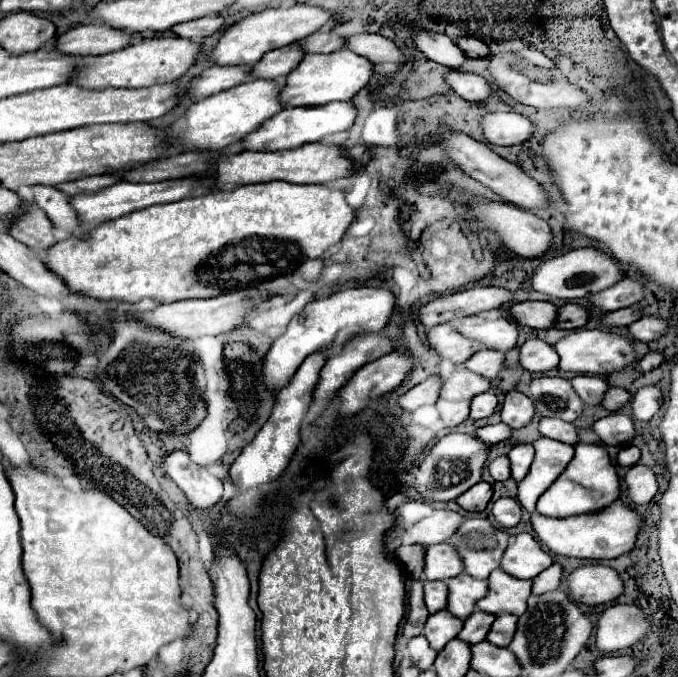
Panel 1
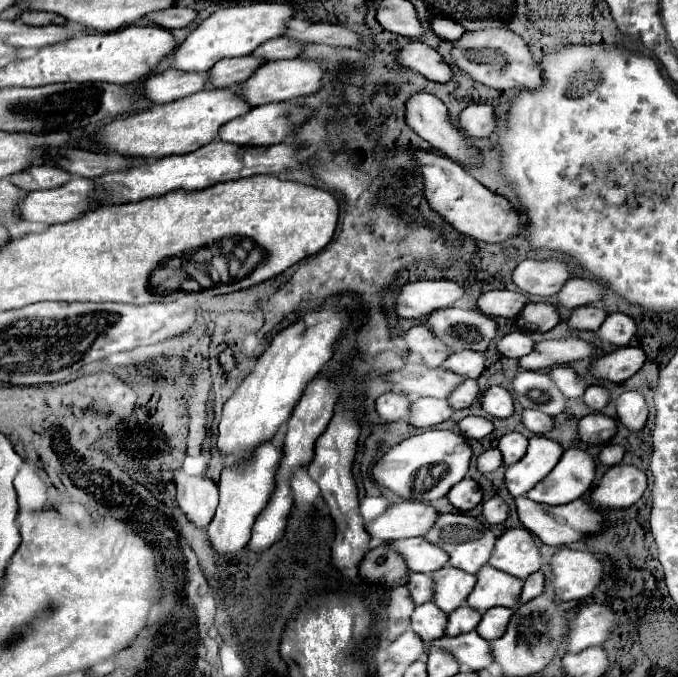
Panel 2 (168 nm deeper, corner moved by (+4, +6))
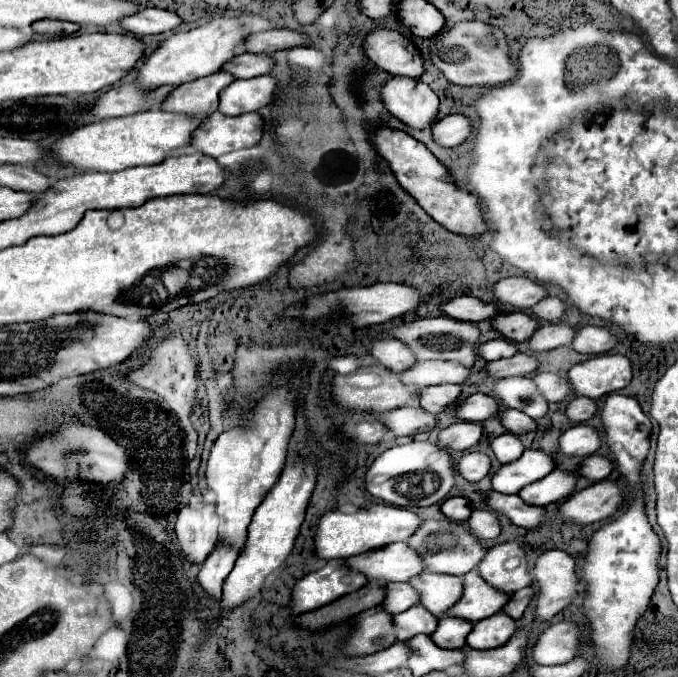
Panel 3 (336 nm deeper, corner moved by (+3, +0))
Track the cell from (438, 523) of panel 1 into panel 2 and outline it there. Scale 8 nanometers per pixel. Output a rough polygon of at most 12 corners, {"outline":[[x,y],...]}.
{"outline":[[399,502],[365,524],[389,542],[425,536],[437,520],[427,502]]}

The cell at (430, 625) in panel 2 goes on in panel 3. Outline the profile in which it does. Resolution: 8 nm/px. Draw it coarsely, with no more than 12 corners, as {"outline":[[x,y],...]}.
{"outline":[[422,604],[396,614],[398,640],[432,636],[438,618]]}

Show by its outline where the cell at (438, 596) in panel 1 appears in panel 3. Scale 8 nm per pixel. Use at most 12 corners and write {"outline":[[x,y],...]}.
{"outline":[[408,582],[388,584],[384,608],[400,612],[420,600]]}

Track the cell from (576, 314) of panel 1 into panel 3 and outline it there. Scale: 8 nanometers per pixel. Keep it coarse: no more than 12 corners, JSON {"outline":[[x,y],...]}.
{"outline":[[526,312],[498,314],[492,326],[512,342],[526,342],[540,322]]}

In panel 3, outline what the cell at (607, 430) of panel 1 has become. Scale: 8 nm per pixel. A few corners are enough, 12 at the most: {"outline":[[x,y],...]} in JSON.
{"outline":[[576,424],[560,436],[568,456],[590,456],[602,440],[594,426]]}

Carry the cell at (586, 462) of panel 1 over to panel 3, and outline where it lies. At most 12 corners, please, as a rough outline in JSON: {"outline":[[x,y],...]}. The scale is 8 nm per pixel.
{"outline":[[556,468],[518,496],[532,506],[558,504],[574,494],[576,474]]}

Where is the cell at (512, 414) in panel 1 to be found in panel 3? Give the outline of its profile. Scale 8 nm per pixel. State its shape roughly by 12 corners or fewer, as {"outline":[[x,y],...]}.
{"outline":[[472,394],[458,404],[456,416],[484,422],[498,414],[490,394]]}

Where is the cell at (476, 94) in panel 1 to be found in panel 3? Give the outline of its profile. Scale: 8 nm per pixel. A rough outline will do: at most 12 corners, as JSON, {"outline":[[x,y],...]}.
{"outline":[[374,30],[364,52],[392,76],[426,70],[416,44],[394,30]]}

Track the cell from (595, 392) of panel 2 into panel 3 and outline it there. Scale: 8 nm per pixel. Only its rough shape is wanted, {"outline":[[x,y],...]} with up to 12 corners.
{"outline":[[574,398],[566,408],[568,418],[586,422],[596,412],[596,402]]}

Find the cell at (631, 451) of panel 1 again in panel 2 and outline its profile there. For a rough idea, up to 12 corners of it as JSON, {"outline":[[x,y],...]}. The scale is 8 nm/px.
{"outline":[[607,444],[599,452],[599,462],[615,466],[625,454],[623,446]]}

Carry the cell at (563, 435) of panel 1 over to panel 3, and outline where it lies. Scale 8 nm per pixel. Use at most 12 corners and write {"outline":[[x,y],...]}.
{"outline":[[520,410],[500,412],[512,434],[534,432],[538,426]]}

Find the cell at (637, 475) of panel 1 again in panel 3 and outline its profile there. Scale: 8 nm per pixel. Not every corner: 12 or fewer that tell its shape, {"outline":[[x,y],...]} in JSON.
{"outline":[[612,480],[574,492],[562,518],[592,524],[610,518],[626,496]]}

